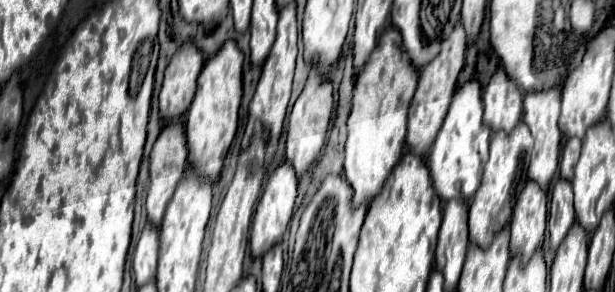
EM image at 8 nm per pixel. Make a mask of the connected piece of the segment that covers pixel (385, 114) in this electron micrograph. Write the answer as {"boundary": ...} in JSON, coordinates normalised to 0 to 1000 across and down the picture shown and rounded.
{"boundary":[[[628,99],[615,140],[615,161],[602,188],[595,229],[582,250],[576,291],[572,387],[566,401],[559,599],[576,654],[576,709],[598,702],[621,654],[628,606],[650,551],[660,483],[663,366],[673,332],[676,284],[680,236],[667,216],[667,195],[657,175],[654,120],[644,113],[644,99]]]}

